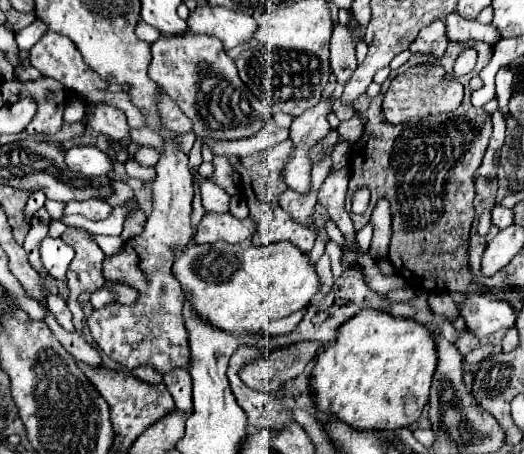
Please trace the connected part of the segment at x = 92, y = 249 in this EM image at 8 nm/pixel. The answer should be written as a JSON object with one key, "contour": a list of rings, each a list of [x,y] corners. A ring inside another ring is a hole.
{"contour":[[[66,226],[66,232],[60,236],[66,244],[70,244],[76,252],[70,268],[68,268],[68,288],[70,288],[68,307],[73,315],[73,323],[78,334],[84,336],[84,313],[77,301],[82,292],[94,294],[102,288],[102,262],[104,254],[100,246],[94,242],[92,234],[78,226]]]}

